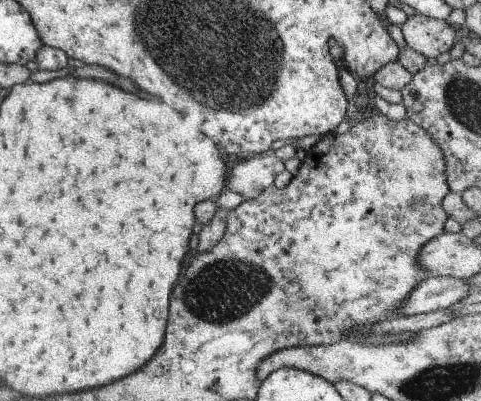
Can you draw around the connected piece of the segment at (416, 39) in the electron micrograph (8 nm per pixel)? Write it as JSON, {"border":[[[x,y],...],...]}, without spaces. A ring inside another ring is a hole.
{"border":[[[419,13],[407,16],[400,26],[403,40],[407,47],[427,58],[435,58],[455,43],[452,26],[443,20],[427,18]]]}

